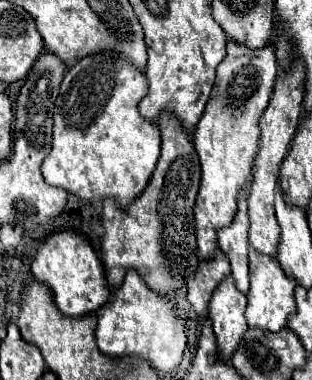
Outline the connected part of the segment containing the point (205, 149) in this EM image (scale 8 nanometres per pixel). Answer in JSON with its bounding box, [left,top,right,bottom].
[194,37,278,259]

